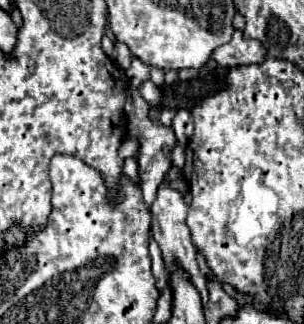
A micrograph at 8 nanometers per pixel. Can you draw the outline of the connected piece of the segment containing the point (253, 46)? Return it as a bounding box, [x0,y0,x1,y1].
[213,30,267,68]

